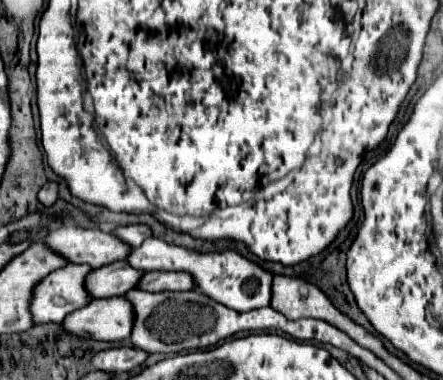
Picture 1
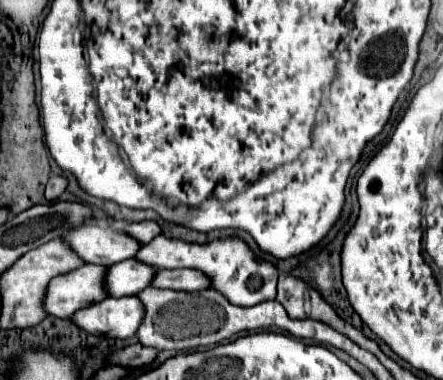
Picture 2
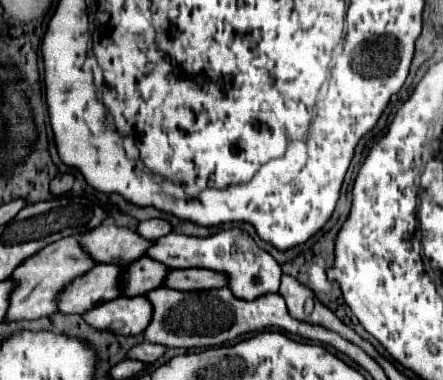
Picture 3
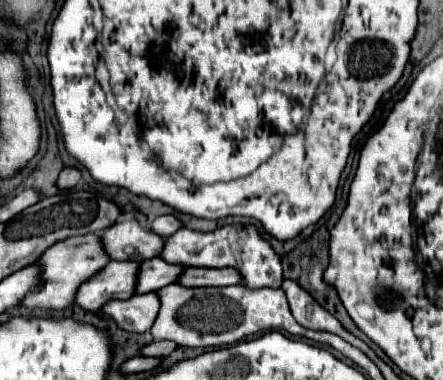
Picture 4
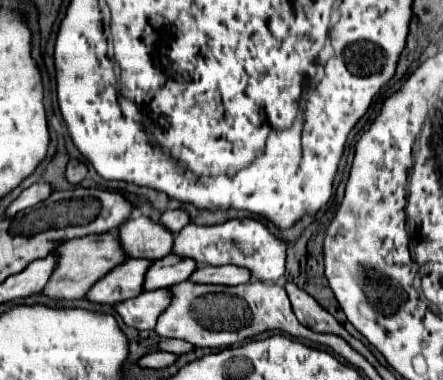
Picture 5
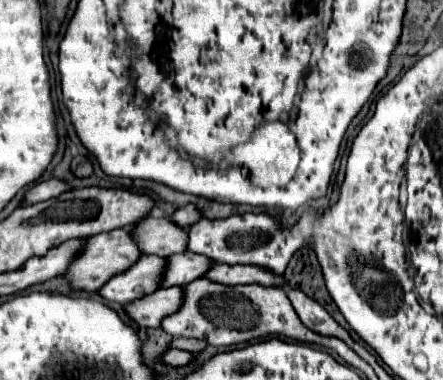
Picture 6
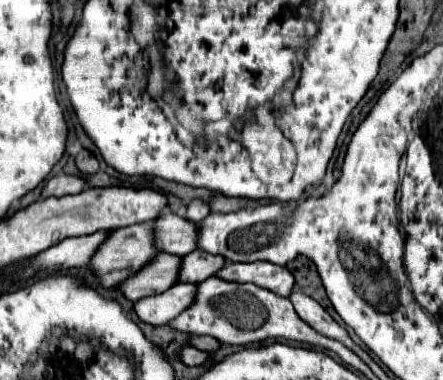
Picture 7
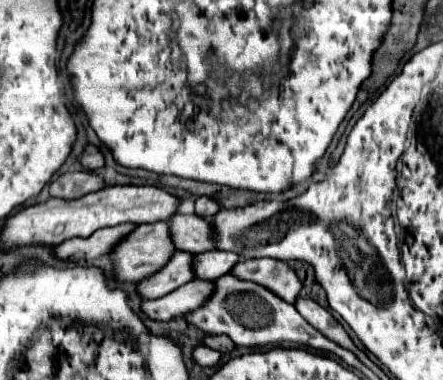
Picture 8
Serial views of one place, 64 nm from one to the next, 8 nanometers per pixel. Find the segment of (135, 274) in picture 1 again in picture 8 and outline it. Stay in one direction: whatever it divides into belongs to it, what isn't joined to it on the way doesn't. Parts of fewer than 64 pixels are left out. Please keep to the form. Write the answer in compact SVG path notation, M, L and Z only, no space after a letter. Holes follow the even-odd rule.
M212 250L204 254L196 254L196 274L202 280L218 280L220 276L228 274L238 262L240 256L234 252L224 252L224 250Z

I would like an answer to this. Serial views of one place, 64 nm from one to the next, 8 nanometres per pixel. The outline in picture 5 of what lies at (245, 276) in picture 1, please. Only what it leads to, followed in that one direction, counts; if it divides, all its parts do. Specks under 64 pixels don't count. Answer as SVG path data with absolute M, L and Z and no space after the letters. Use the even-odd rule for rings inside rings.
M236 218L214 226L188 224L176 234L174 240L174 254L178 256L188 256L198 260L198 264L210 264L210 266L222 266L222 264L244 266L252 272L256 280L272 282L272 284L284 282L286 248L288 242L276 238L270 232L270 228L256 218Z

